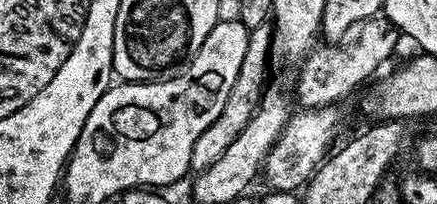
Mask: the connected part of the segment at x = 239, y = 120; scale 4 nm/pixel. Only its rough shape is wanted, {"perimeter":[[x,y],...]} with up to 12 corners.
{"perimeter":[[269,24],[250,30],[224,111],[192,147],[212,167],[258,111],[272,57]]}

